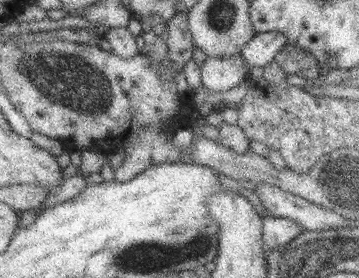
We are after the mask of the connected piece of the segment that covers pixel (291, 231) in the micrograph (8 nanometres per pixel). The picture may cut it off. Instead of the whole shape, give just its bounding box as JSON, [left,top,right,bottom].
[261,216,305,253]

